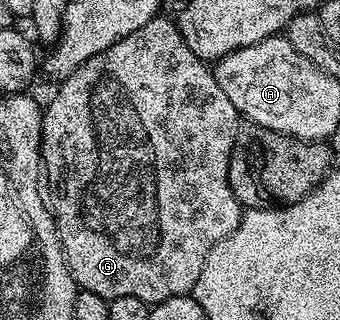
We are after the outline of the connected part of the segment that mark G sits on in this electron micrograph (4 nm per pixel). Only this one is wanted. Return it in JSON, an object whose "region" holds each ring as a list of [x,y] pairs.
{"region":[[[157,16],[150,24],[142,24],[138,32],[130,32],[118,44],[110,44],[106,52],[90,56],[82,68],[75,70],[68,78],[59,83],[60,91],[52,98],[52,103],[43,111],[44,123],[40,137],[40,157],[46,182],[52,185],[50,209],[56,219],[56,231],[60,237],[60,247],[64,250],[64,259],[72,273],[72,279],[80,290],[98,292],[98,296],[109,300],[118,296],[134,296],[138,300],[155,304],[171,298],[191,295],[194,284],[206,264],[206,256],[218,240],[230,236],[240,223],[242,207],[240,201],[228,183],[230,152],[238,129],[238,115],[234,104],[230,104],[226,92],[218,88],[218,80],[210,69],[209,63],[202,61],[182,40],[182,32],[175,21],[165,16]]]}

